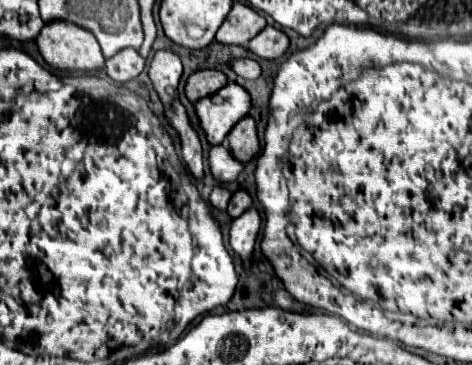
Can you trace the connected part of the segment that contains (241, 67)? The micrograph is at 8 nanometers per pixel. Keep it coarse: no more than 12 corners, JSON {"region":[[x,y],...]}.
{"region":[[232,59],[230,69],[242,79],[258,79],[254,59]]}

